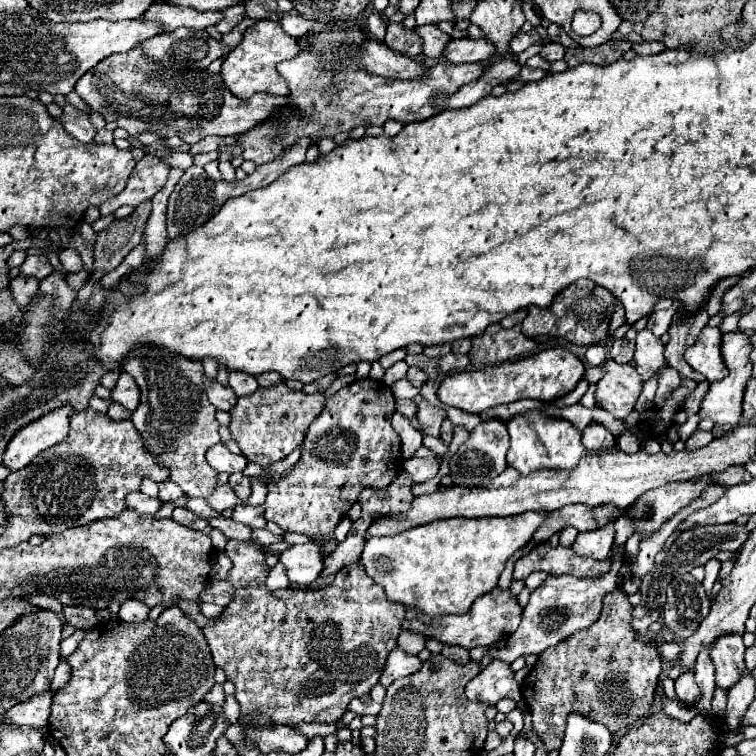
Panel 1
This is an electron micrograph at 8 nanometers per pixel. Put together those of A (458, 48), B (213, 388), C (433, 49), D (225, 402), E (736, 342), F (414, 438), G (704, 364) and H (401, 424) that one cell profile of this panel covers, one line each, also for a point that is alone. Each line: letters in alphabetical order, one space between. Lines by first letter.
A
B D
C
E
F H
G

